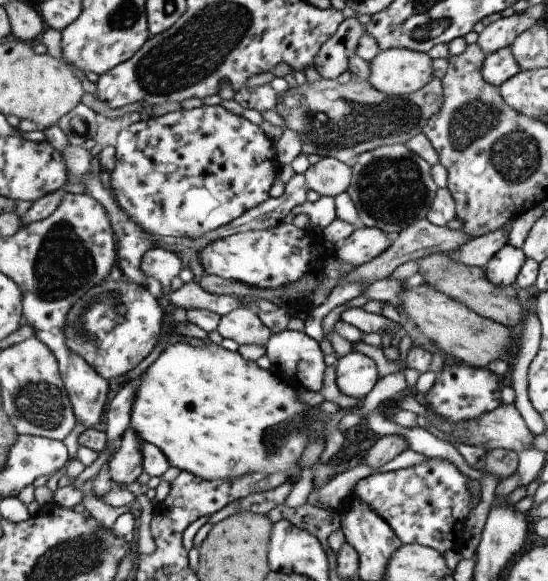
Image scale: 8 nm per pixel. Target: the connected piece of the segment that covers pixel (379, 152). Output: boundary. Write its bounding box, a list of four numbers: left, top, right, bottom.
[348,144,439,231]

